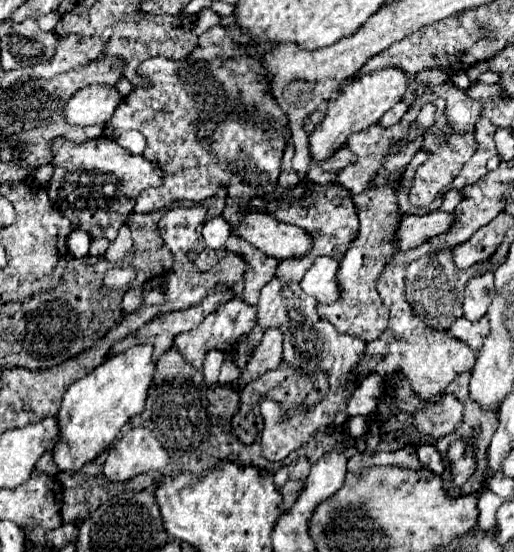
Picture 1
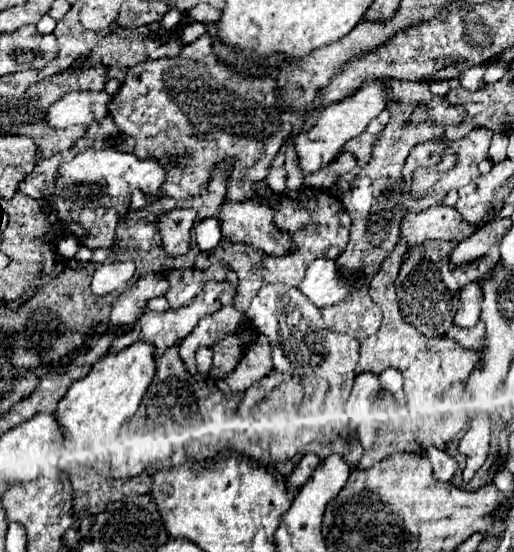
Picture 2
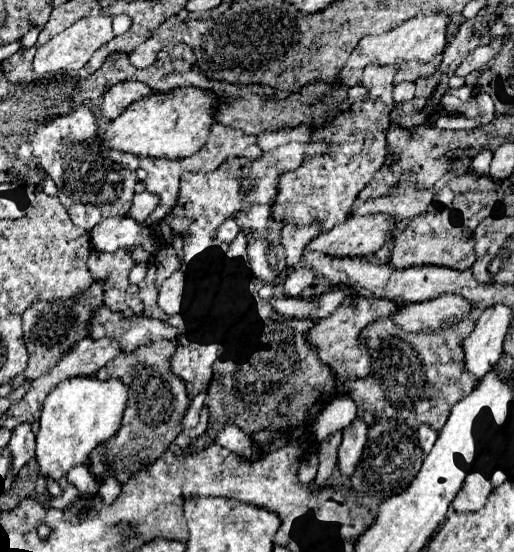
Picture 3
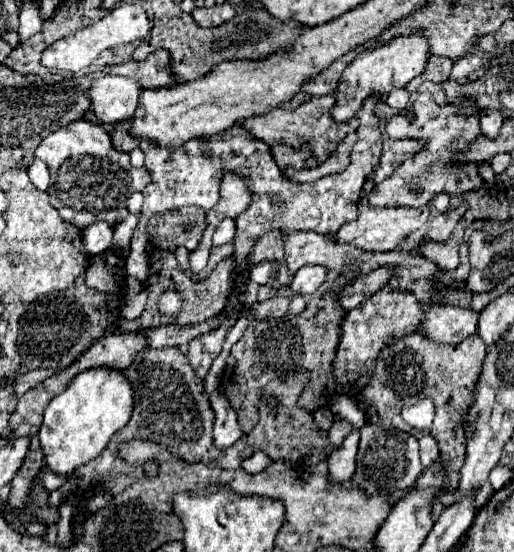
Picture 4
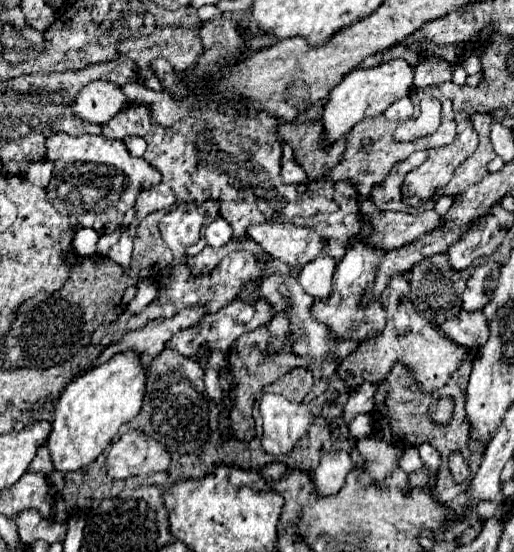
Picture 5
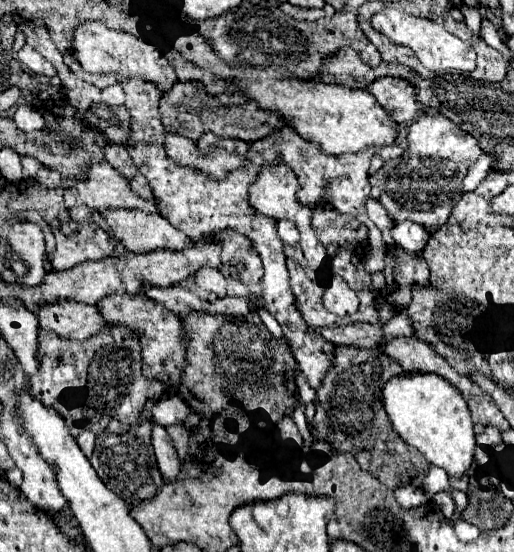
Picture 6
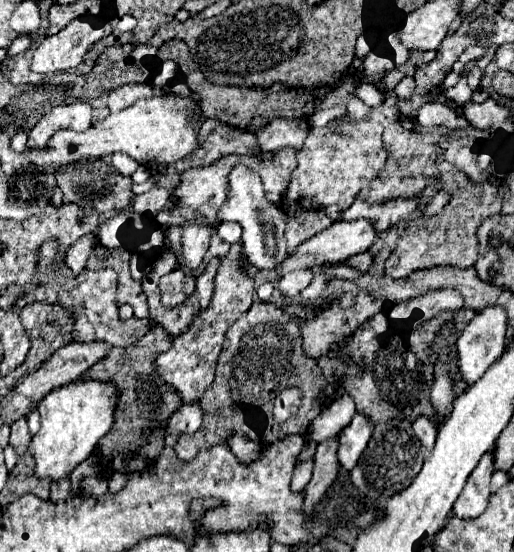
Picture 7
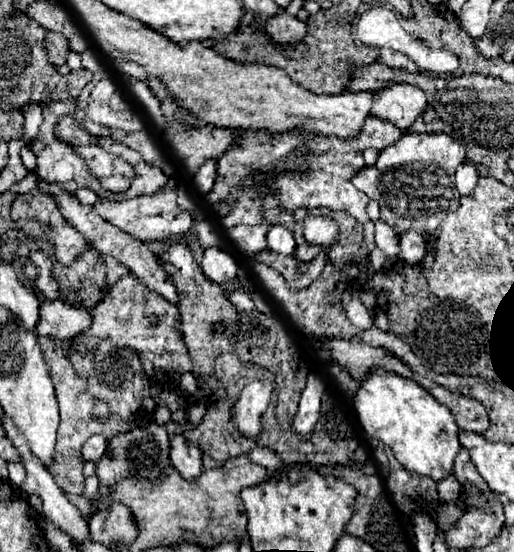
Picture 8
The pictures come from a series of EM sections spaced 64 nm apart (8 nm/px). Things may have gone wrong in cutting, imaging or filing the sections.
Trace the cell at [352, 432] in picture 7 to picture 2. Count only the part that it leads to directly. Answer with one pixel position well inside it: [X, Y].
[299, 540]

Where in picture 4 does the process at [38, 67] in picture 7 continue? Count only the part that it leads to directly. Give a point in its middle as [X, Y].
[127, 23]

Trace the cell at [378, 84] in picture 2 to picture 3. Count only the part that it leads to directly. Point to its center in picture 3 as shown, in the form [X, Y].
[418, 41]

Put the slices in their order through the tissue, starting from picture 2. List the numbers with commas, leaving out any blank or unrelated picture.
2, 1, 5, 8, 4, 6, 3, 7

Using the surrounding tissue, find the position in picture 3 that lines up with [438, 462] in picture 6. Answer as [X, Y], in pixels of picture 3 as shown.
[75, 462]

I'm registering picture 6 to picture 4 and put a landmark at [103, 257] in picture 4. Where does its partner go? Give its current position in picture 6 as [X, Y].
[410, 257]

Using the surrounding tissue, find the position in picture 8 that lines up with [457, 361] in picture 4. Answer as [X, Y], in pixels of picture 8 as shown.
[64, 356]

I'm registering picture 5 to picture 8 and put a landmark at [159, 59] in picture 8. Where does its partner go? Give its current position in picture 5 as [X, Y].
[336, 48]

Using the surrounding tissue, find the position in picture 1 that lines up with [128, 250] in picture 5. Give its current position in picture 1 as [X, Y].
[128, 250]

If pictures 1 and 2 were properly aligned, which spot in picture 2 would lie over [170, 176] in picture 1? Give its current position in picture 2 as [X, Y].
[163, 177]

